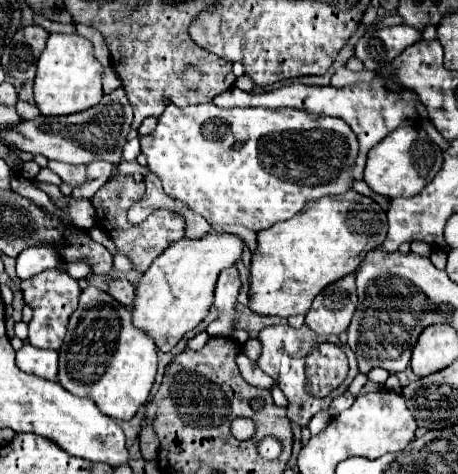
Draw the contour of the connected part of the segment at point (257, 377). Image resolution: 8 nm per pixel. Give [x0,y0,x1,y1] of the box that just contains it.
[237,352,275,390]

